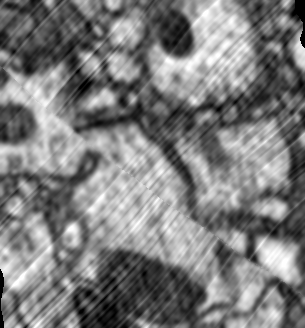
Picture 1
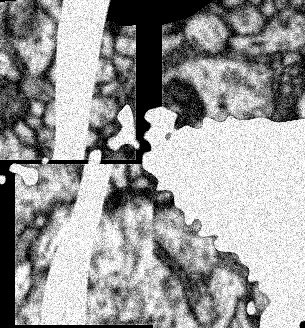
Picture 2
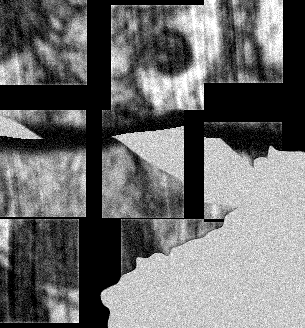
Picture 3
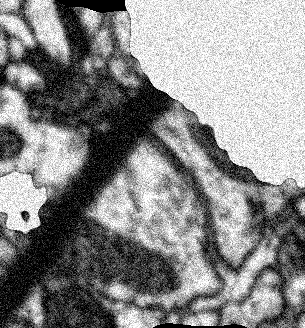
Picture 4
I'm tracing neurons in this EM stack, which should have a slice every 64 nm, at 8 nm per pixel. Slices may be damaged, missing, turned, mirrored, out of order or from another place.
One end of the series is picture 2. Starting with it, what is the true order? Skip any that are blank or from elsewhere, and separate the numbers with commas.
2, 3, 1, 4

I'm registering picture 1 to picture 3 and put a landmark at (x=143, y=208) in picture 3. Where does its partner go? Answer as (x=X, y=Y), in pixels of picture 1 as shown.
(x=222, y=252)

